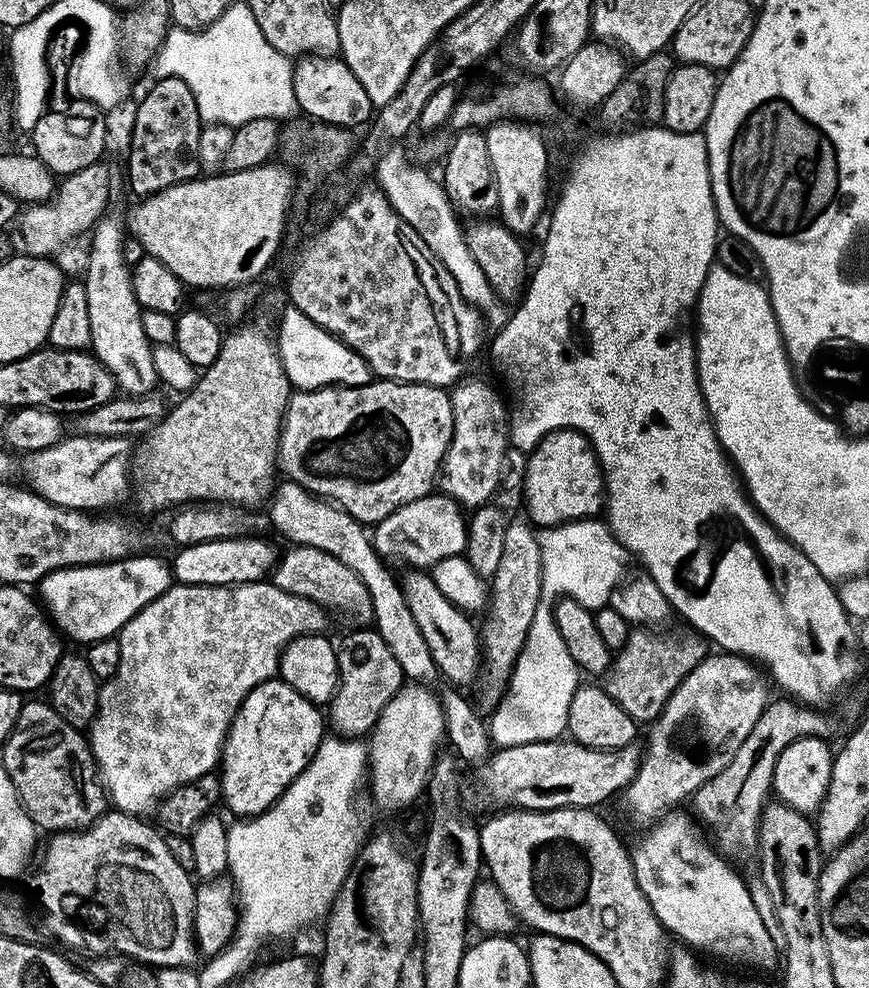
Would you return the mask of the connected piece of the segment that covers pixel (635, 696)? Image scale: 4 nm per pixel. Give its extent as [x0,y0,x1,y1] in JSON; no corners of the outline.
[603,626,706,706]

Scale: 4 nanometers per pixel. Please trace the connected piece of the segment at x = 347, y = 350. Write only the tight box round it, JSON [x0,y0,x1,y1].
[282,310,370,390]

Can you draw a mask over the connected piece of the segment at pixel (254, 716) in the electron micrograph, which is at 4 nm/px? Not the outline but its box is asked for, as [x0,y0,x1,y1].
[218,678,326,818]

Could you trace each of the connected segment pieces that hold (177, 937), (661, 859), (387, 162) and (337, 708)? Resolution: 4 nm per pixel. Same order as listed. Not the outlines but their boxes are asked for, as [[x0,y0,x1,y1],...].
[[36,810,198,968],[631,812,778,968],[374,146,498,314],[326,628,405,737]]

